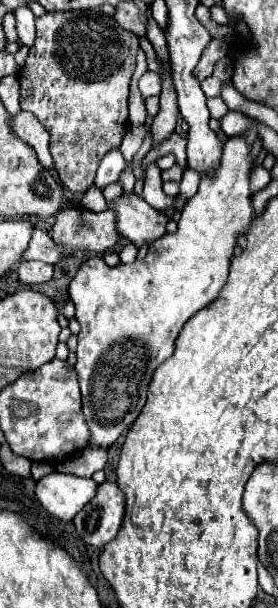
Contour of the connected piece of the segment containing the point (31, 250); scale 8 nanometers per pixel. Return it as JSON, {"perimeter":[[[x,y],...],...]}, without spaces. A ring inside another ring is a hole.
{"perimeter":[[[34,229],[32,239],[30,239],[30,243],[28,243],[28,249],[26,249],[24,255],[22,255],[24,261],[28,261],[28,259],[38,259],[38,261],[44,261],[44,263],[50,263],[50,265],[58,263],[62,257],[66,257],[66,255],[64,255],[64,249],[58,247],[58,245],[50,239],[50,235],[44,233],[44,231],[40,231],[40,229]]]}

